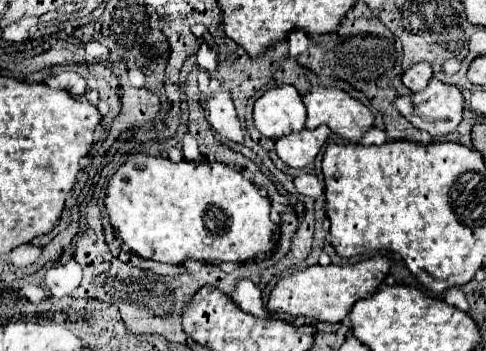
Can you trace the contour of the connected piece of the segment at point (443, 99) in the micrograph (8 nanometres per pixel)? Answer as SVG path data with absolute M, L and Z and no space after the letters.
M436 78L430 80L430 84L424 92L418 92L418 94L412 94L412 96L402 96L402 98L396 100L394 106L398 108L398 112L408 122L412 122L418 130L424 130L434 138L454 132L458 128L458 124L462 122L462 116L464 116L464 96L462 96L462 92L456 86L444 84Z

